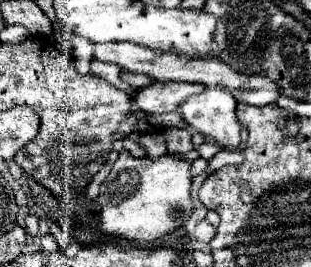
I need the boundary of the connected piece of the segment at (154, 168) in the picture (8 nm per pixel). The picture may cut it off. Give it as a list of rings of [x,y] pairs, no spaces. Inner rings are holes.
[[[126,149],[118,153],[118,159],[114,161],[106,181],[100,185],[100,225],[106,235],[118,235],[126,239],[134,239],[138,243],[150,243],[162,237],[164,233],[170,233],[178,229],[184,219],[192,211],[192,199],[190,199],[190,163],[186,159],[176,159],[172,155],[162,155],[158,159],[152,157],[132,157]]]

